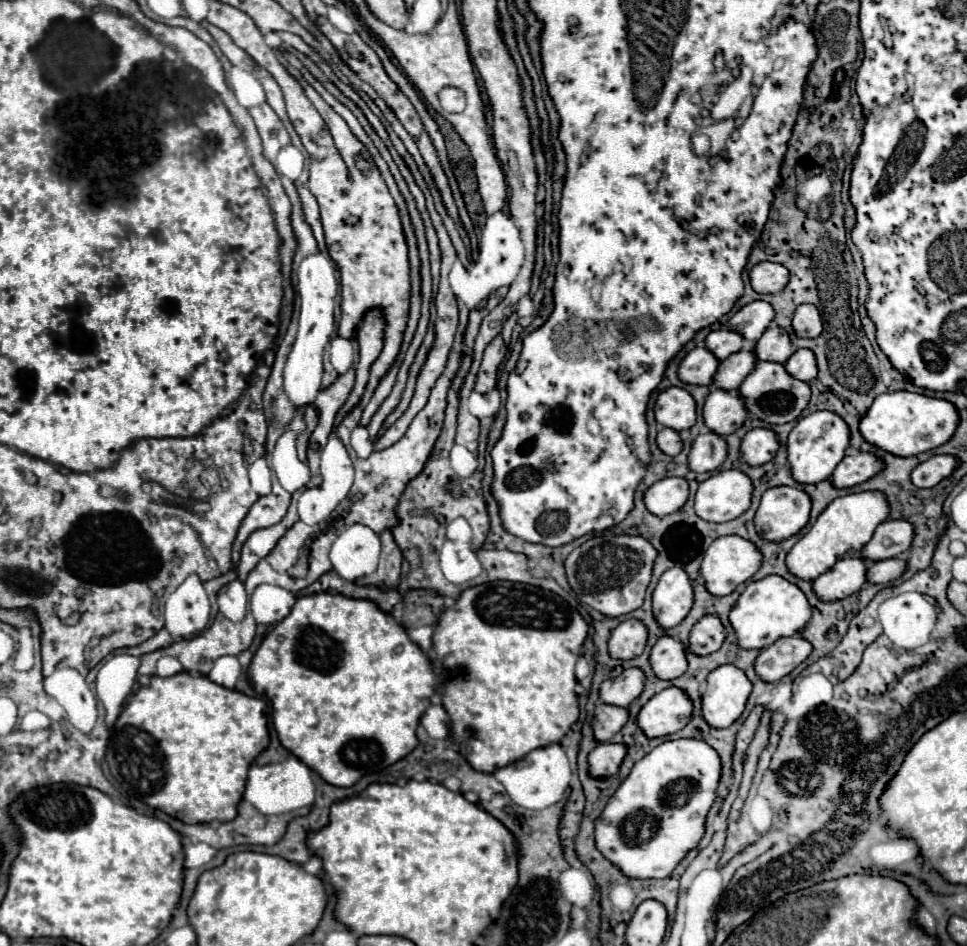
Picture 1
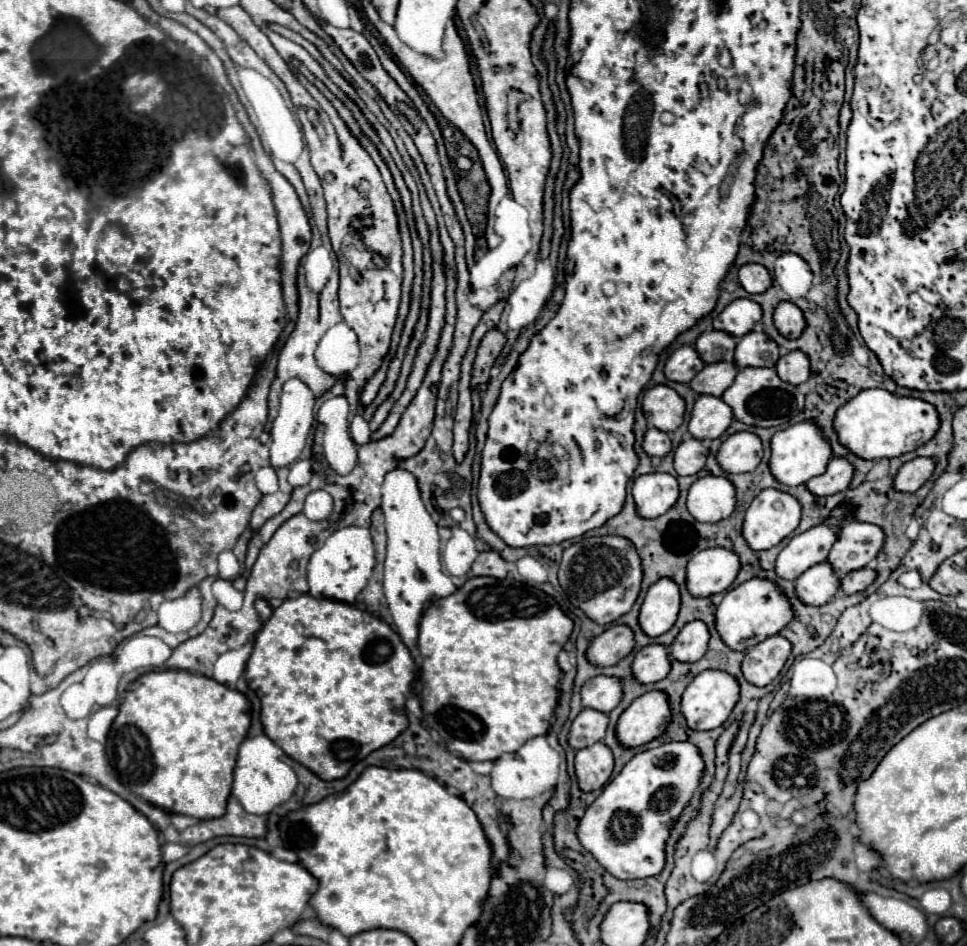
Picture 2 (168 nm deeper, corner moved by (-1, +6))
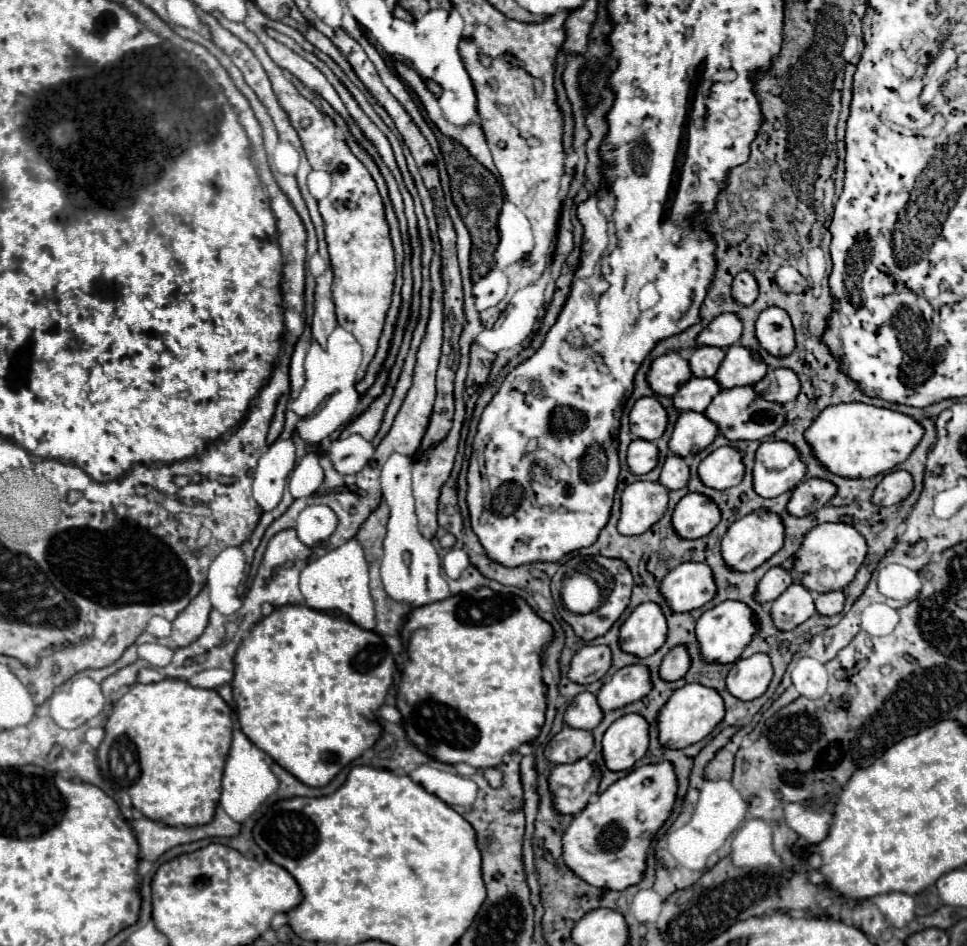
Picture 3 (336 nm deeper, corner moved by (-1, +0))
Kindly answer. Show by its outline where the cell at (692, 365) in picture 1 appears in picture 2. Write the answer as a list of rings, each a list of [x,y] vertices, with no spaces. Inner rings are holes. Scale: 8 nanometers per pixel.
[[[683,345],[665,363],[665,377],[671,381],[689,383],[691,377],[695,377],[695,373],[699,373],[699,369],[703,367],[705,363],[701,361],[699,353],[695,353],[695,347]]]

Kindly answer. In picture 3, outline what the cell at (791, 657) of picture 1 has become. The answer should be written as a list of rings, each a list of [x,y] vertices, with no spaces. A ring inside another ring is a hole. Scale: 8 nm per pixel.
[[[755,653],[749,659],[739,659],[731,671],[725,677],[727,691],[741,699],[741,701],[751,701],[761,697],[773,677],[773,667],[771,659],[765,653]]]

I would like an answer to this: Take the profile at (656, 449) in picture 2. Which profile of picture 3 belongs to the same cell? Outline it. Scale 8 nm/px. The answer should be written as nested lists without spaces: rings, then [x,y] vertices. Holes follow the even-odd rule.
[[[633,439],[627,449],[627,467],[633,475],[645,475],[657,465],[659,451],[653,443],[643,439]]]

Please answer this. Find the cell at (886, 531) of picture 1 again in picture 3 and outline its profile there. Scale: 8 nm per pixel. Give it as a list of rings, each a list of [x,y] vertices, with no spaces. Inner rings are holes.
[[[821,523],[813,527],[799,545],[799,551],[791,555],[791,571],[797,573],[797,579],[807,591],[811,593],[829,593],[829,591],[841,591],[845,589],[857,569],[861,567],[863,559],[867,555],[867,543],[861,533],[857,533],[847,523]]]

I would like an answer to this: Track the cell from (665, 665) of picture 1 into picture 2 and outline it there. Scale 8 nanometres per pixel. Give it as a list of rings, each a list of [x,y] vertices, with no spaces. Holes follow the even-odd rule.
[[[651,643],[643,647],[633,661],[633,675],[641,683],[657,683],[671,671],[671,659],[669,659],[669,647]]]

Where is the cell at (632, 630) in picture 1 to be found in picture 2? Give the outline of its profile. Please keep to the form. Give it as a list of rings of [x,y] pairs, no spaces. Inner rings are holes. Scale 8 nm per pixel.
[[[613,625],[591,641],[591,647],[587,649],[587,657],[591,663],[599,667],[607,667],[627,657],[633,651],[633,647],[635,647],[633,629],[627,625]]]

